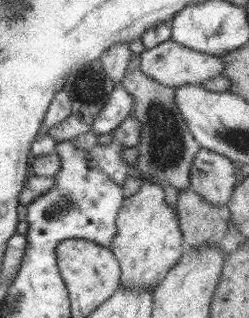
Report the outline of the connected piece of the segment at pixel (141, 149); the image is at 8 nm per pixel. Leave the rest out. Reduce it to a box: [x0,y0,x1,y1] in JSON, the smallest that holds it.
[119,54,201,194]

